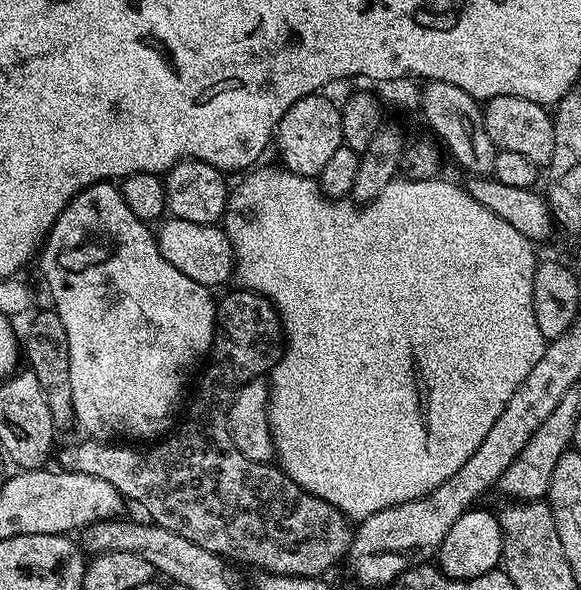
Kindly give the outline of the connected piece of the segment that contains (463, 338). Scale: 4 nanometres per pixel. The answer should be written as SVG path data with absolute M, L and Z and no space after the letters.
M283 166L260 167L251 169L252 180L244 180L229 191L222 227L232 244L235 283L267 299L276 309L283 328L283 351L270 371L268 385L268 429L275 459L302 490L330 502L330 506L353 522L402 502L421 500L438 490L446 478L462 470L466 458L482 446L482 438L486 438L490 426L498 422L498 414L506 410L506 402L514 398L514 390L526 382L526 374L530 374L538 358L542 358L546 341L542 330L538 330L538 318L534 318L532 305L537 245L518 234L510 222L502 222L502 218L486 210L486 206L466 198L463 187L452 188L445 178L397 178L370 203L357 207L347 199L325 196L315 179L295 176Z

